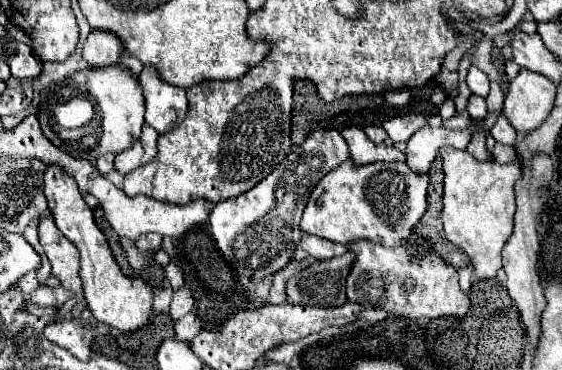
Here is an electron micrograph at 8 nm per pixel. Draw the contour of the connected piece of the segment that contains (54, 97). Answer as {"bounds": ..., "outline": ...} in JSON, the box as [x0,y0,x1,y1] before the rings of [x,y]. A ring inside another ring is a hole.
{"bounds":[37,65,145,161],"outline":[[[109,65],[109,67],[101,67],[101,69],[79,71],[79,73],[71,75],[69,79],[61,81],[57,85],[51,85],[49,95],[45,95],[45,105],[49,103],[49,107],[53,111],[59,103],[67,103],[69,99],[75,99],[75,97],[87,99],[95,107],[95,117],[79,129],[67,131],[67,129],[59,129],[57,125],[53,127],[53,121],[43,121],[43,109],[37,115],[45,137],[49,137],[61,151],[65,151],[77,159],[95,161],[97,157],[101,157],[105,153],[117,155],[139,139],[143,121],[145,121],[143,119],[145,105],[143,105],[139,83],[135,77],[131,77],[131,73],[127,69],[119,69],[119,65]]]}

